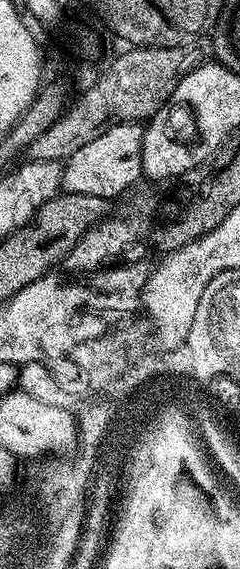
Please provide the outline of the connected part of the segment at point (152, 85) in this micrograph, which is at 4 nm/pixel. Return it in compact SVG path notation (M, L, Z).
M189 46L136 47L118 60L113 70L98 83L80 105L69 108L63 123L47 134L36 137L31 156L34 159L65 161L76 153L76 149L88 145L100 133L121 123L136 123L149 120L168 101L168 97L180 85L180 81L200 62L200 56L189 51Z

